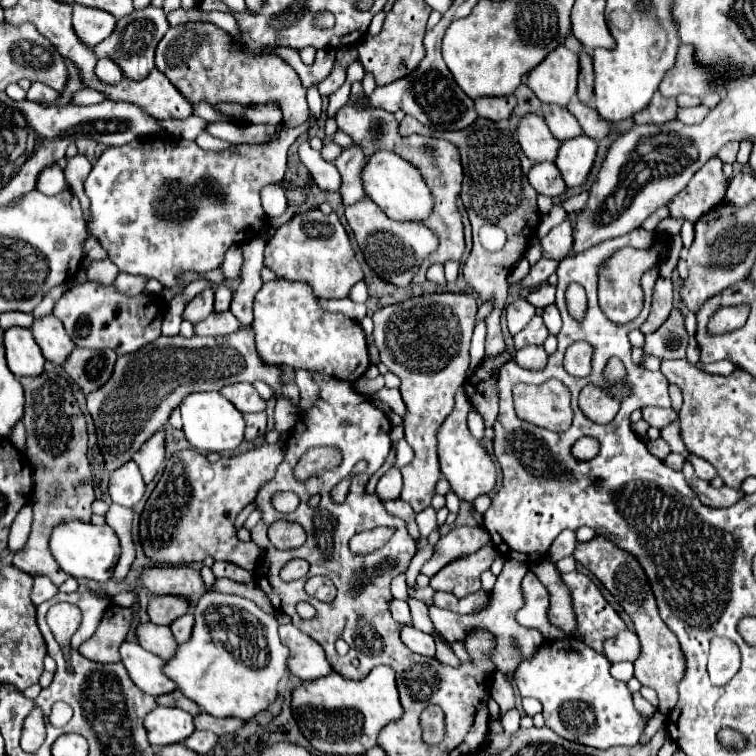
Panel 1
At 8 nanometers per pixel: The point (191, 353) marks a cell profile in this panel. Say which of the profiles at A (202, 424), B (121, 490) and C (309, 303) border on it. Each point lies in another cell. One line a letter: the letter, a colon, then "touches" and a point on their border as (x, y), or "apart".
A: touches (197, 392)
B: touches (120, 466)
C: touches (258, 351)

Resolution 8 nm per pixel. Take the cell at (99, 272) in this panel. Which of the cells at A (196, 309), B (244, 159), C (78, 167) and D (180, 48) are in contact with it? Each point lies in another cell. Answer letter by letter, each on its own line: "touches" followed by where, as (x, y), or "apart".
A: apart
B: touches (114, 264)
C: apart
D: apart

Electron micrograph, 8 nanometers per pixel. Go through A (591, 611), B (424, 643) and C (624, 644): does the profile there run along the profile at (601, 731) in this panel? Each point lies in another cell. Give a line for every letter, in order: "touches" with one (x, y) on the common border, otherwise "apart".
A: touches (587, 645)
B: apart
C: touches (607, 658)

